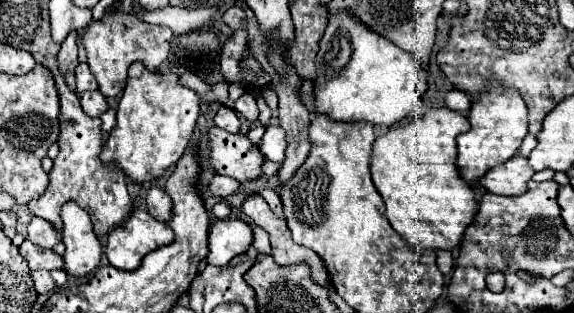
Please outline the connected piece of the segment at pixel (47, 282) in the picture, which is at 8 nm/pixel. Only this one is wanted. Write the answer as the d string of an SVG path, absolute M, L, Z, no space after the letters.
M36 270L36 272L32 272L32 278L34 278L34 286L36 286L36 290L38 290L40 294L50 292L50 290L54 290L54 286L56 286L48 270Z

